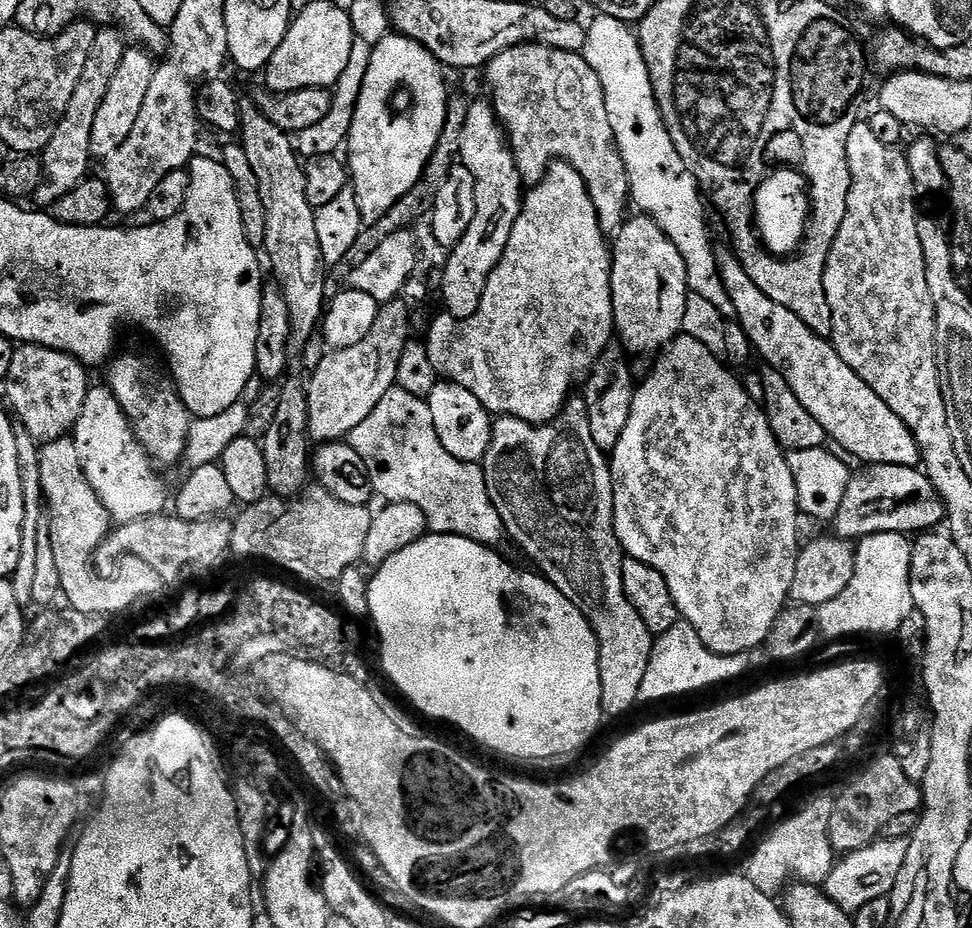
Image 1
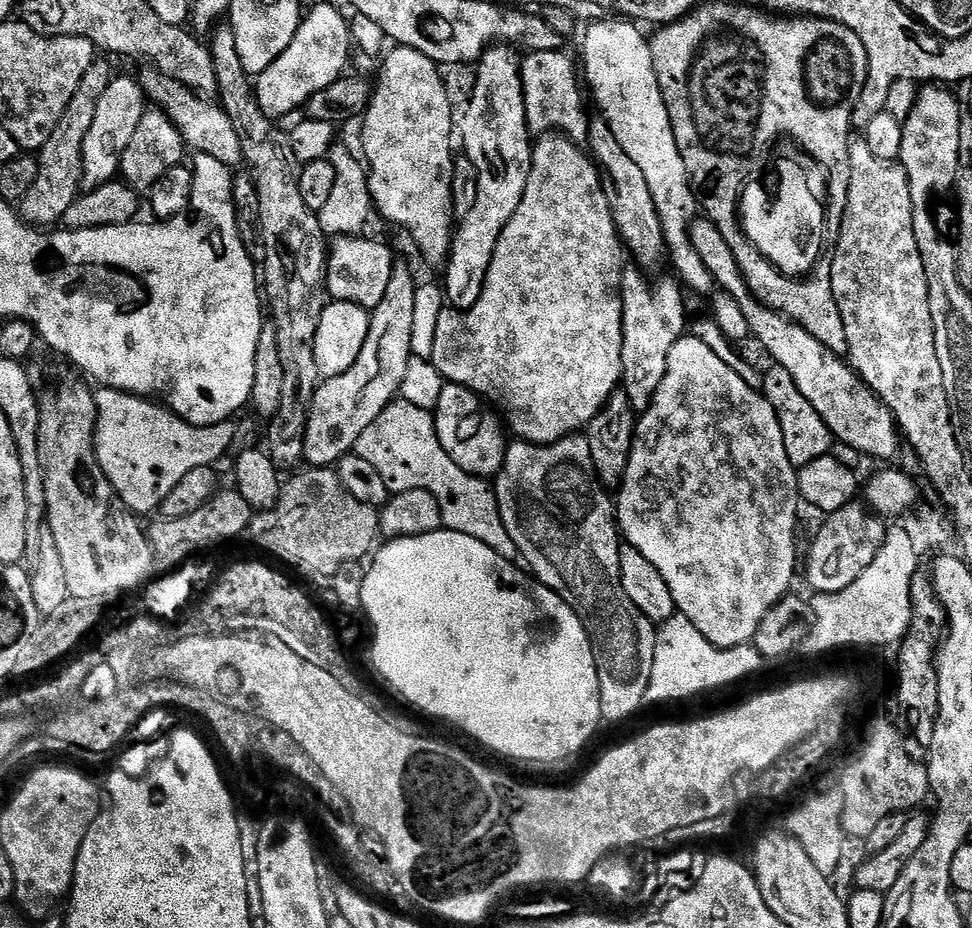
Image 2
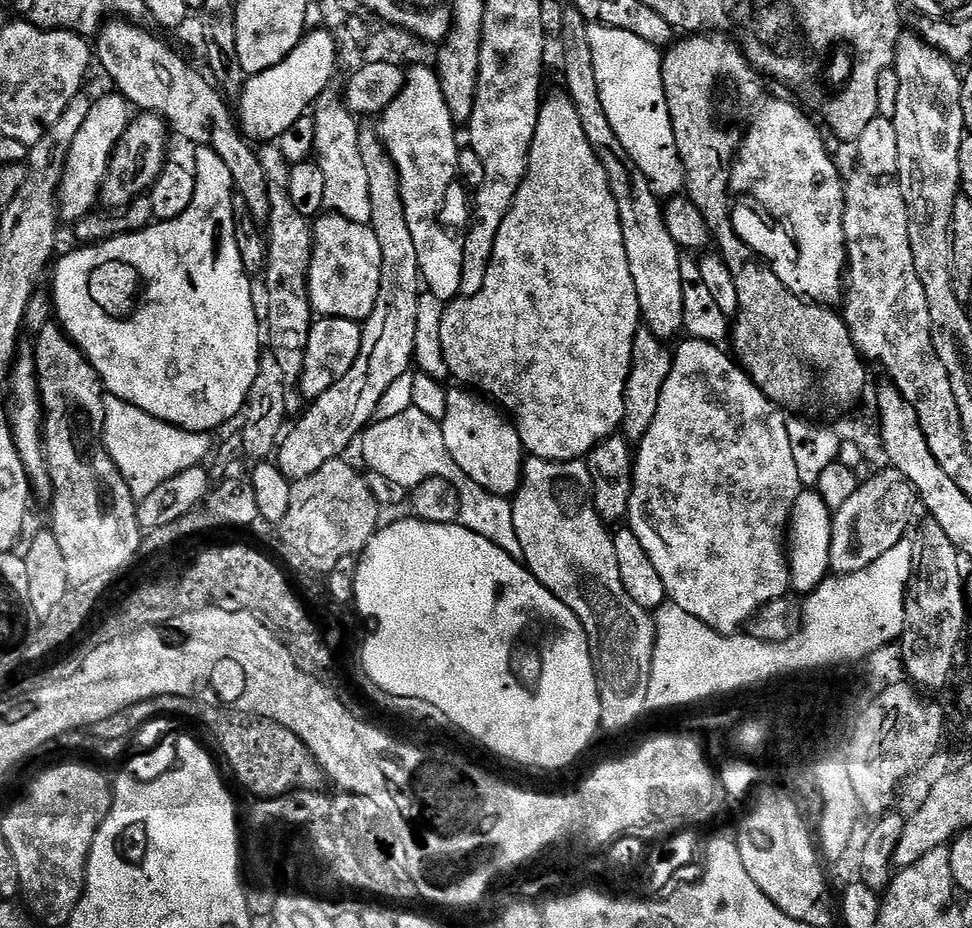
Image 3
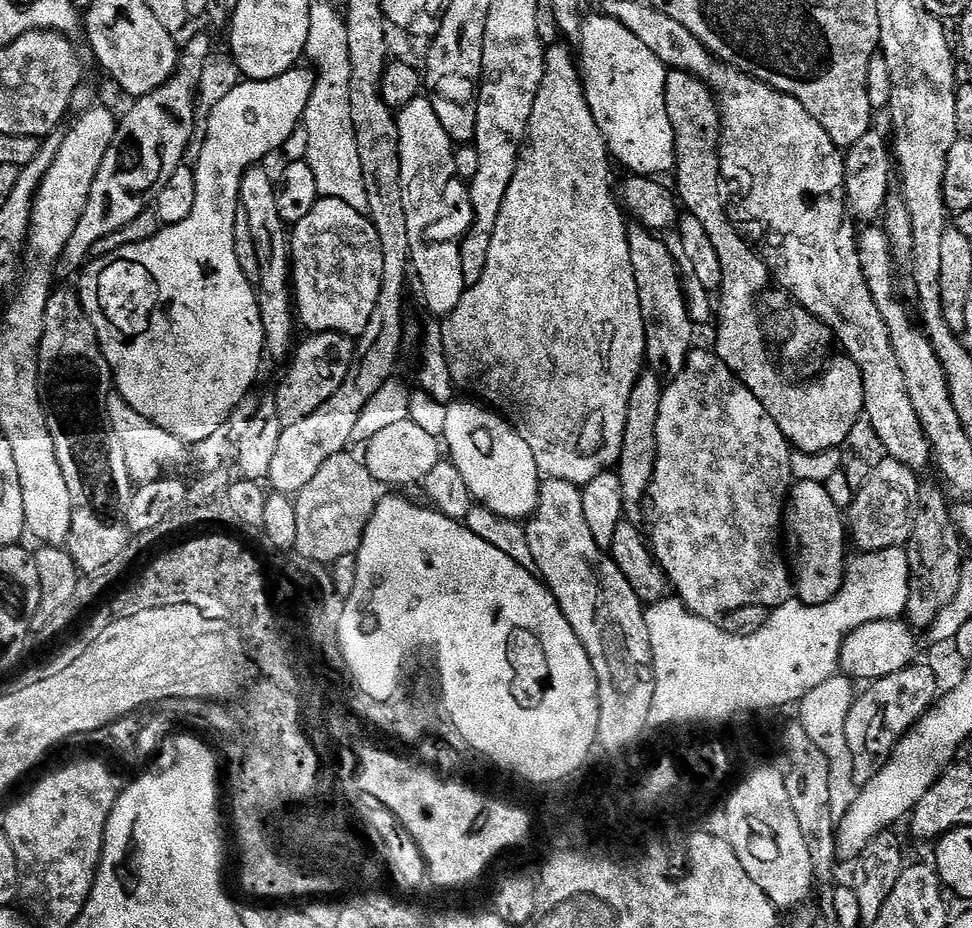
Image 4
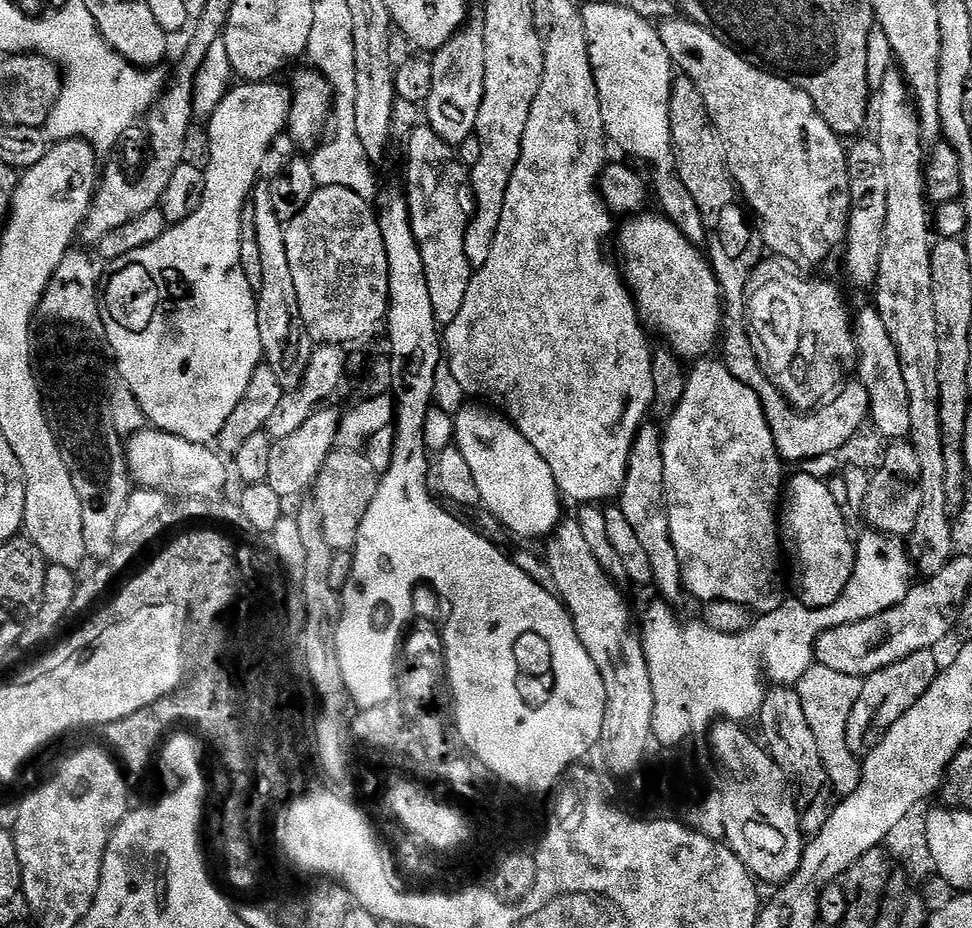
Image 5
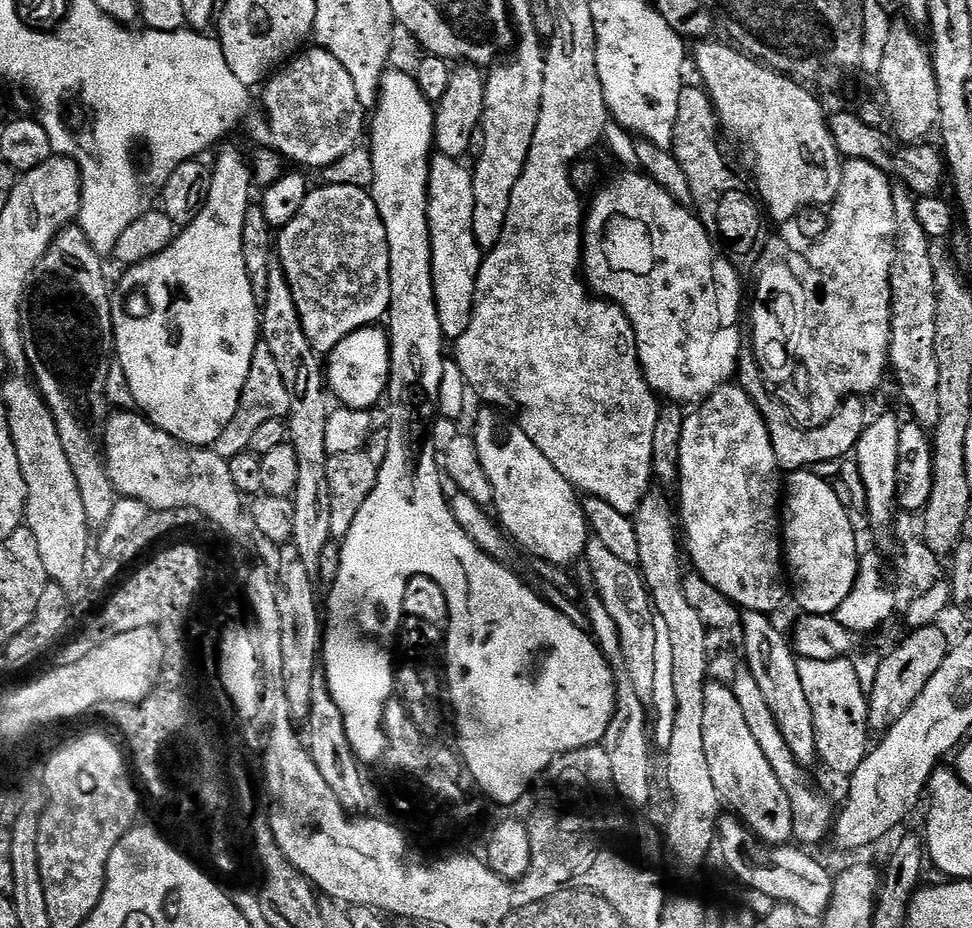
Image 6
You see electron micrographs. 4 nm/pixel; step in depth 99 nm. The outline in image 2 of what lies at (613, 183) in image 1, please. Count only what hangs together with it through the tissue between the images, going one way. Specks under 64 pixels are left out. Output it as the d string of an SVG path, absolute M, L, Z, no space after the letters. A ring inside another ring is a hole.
M567 51L559 52L528 52L520 61L520 77L522 78L522 90L526 104L526 118L528 119L528 131L533 134L560 134L567 136L569 140L577 142L587 141L589 115L584 114L584 96L580 93L582 88L582 76L578 71L578 64L567 56Z

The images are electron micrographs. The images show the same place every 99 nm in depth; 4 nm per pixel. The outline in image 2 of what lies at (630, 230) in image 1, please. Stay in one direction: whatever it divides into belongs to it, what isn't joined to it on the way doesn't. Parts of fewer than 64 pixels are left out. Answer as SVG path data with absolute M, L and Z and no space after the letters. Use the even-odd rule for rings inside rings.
M625 267L620 297L622 298L622 390L637 413L645 412L666 378L666 362L674 342L685 335L685 293L675 279L651 284L639 267Z

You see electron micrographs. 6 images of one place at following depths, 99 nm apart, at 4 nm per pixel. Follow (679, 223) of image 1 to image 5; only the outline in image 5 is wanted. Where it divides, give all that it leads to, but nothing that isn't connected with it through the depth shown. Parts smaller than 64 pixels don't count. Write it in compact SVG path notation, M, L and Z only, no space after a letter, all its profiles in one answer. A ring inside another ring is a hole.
M614 2L608 4L584 4L584 25L588 39L588 57L594 70L594 82L598 86L598 98L602 106L602 122L604 134L612 140L633 161L649 160L656 164L659 160L672 156L672 135L670 134L670 98L674 65L670 54L666 54L666 46L662 46L662 38L657 25L653 21L634 14L634 10L626 10Z

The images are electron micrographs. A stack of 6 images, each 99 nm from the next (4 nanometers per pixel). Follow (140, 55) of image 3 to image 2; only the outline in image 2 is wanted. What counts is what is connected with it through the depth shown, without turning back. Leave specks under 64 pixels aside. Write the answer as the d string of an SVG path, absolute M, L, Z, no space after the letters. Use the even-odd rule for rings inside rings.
M157 70L147 71L142 74L139 73L138 76L145 97L172 119L174 126L182 134L185 145L193 153L210 154L210 158L218 158L218 162L222 162L230 169L235 169L244 164L242 142L238 142L238 133L235 132L230 118L226 118L226 114L219 103L199 96L196 92L191 92L174 78L164 76Z

